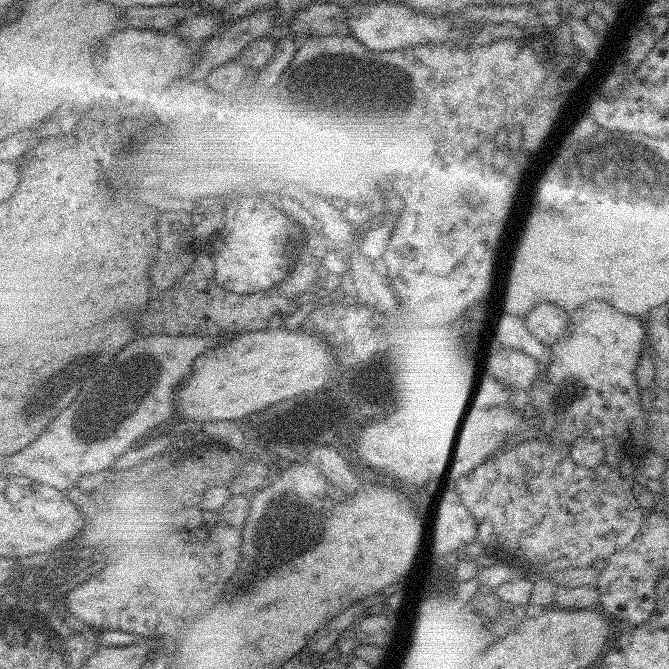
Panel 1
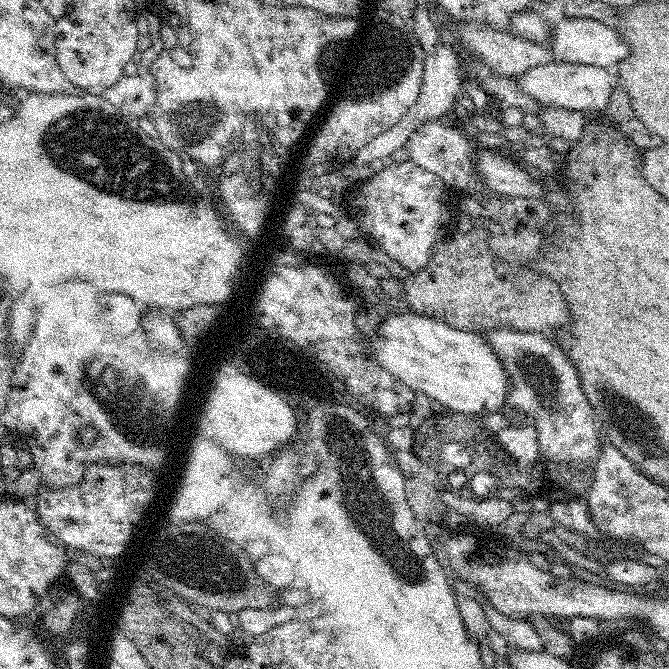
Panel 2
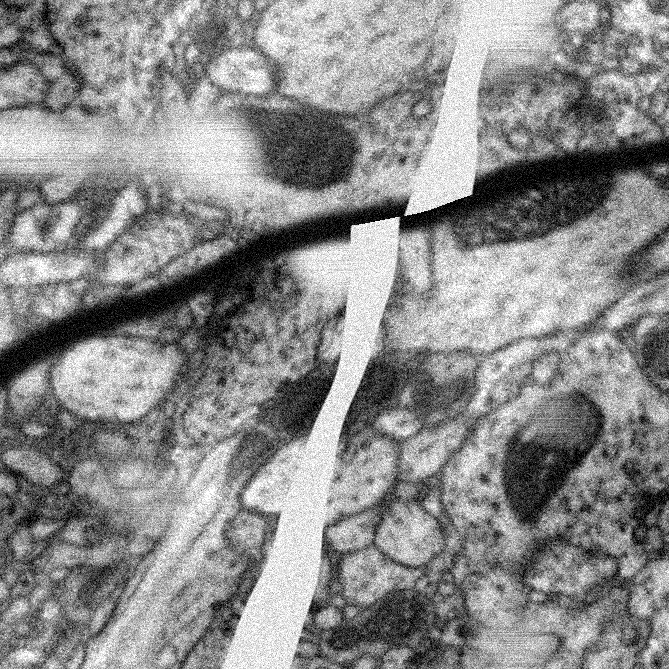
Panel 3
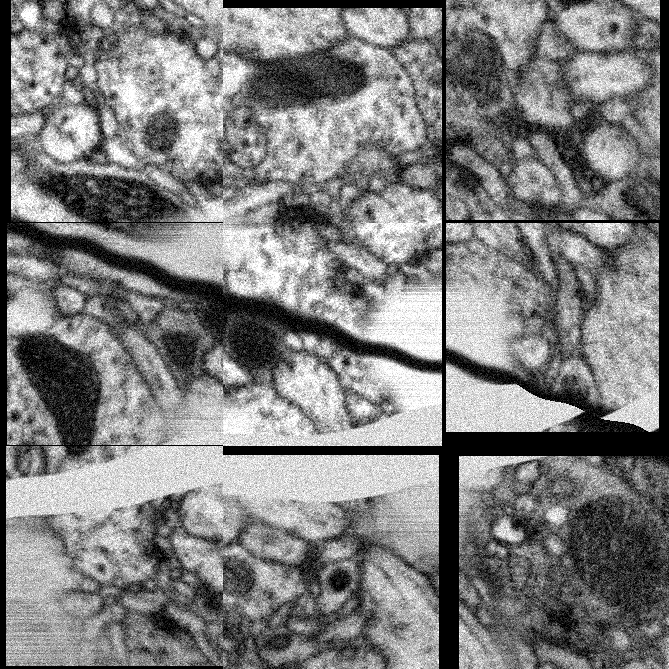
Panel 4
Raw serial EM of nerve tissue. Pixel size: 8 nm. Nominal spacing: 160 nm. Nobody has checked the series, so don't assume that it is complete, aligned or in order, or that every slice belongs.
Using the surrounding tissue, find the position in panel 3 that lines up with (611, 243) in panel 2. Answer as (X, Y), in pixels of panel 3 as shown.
(16, 309)

